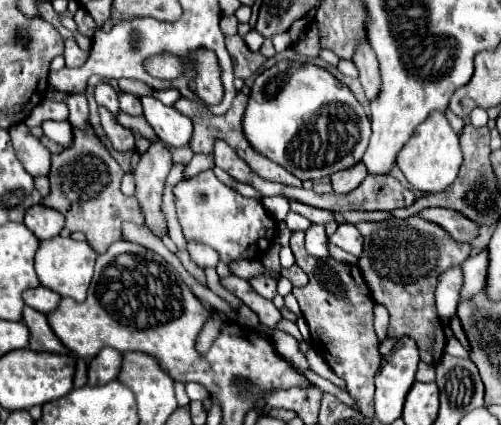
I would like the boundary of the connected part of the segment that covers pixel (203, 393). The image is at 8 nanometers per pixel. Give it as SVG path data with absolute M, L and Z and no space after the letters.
M186 383L186 393L191 401L202 402L210 397L208 391L198 383Z

